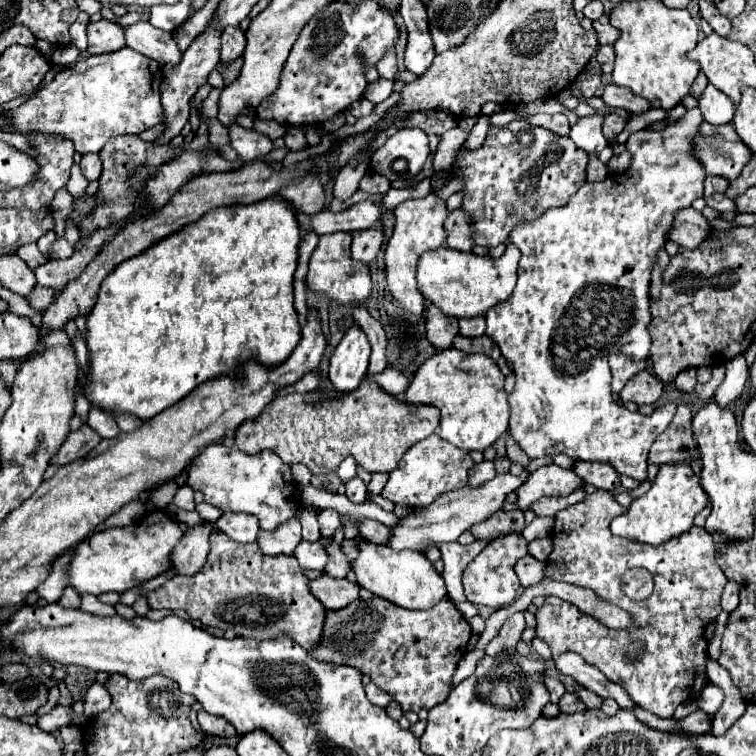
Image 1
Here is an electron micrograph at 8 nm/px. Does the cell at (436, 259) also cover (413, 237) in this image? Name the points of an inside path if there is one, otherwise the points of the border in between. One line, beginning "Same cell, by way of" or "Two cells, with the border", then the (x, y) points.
Two cells, with the border (424, 298), (419, 290), (416, 277), (419, 260), (426, 251), (435, 250), (435, 248), (446, 245)

